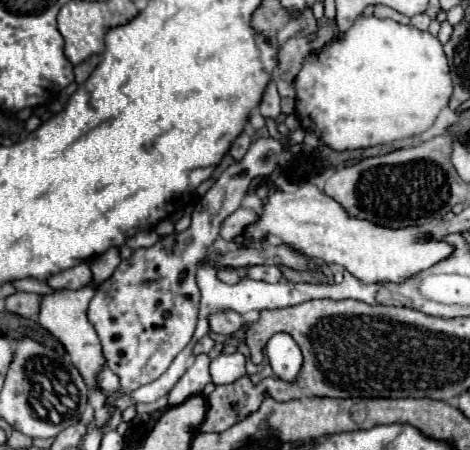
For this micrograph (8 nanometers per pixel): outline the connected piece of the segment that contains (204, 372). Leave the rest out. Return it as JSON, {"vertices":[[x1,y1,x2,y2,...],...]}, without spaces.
{"vertices":[[200,354,194,358,194,364,186,370,186,374,178,380,178,384,168,394,170,406,182,404,186,398,190,398,194,394,202,394,204,386,210,382,208,364,210,364,210,358,206,354]]}

